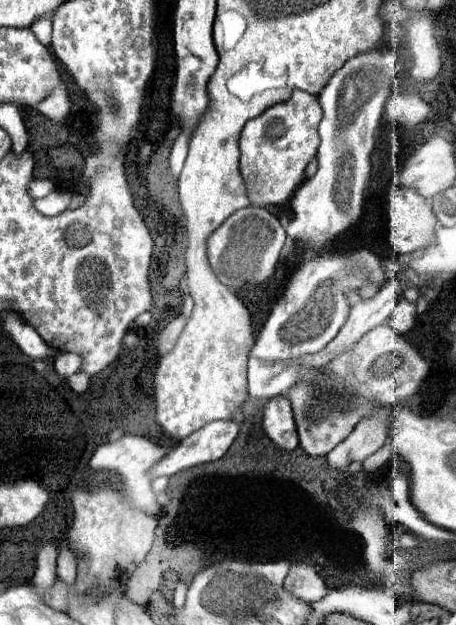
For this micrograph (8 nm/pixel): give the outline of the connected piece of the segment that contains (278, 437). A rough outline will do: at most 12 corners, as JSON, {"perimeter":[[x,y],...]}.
{"perimeter":[[265,404],[262,428],[283,451],[299,445],[291,404]]}

